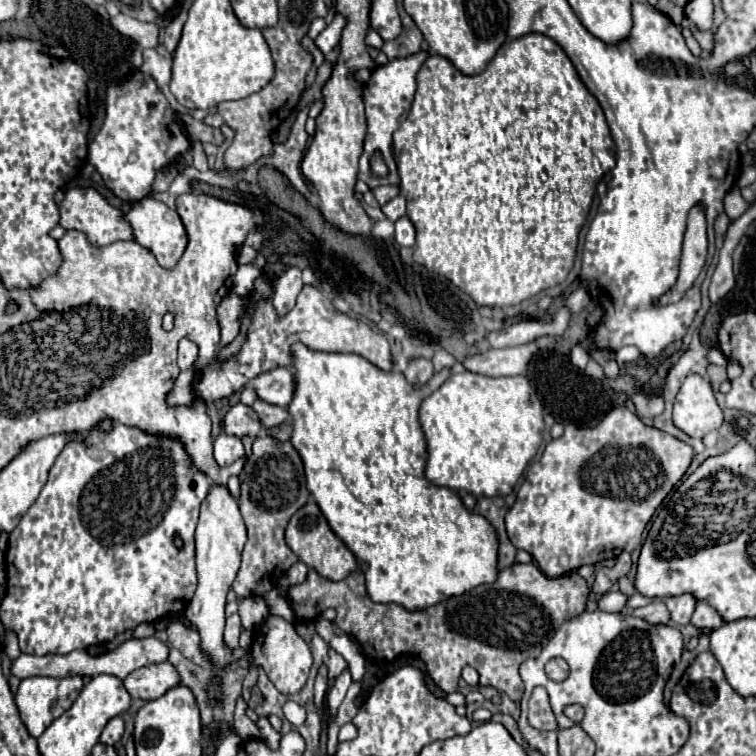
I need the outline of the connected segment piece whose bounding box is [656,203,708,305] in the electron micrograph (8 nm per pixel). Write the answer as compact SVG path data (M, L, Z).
M698 203L692 207L688 215L688 229L684 233L684 243L682 243L682 259L680 259L680 275L672 289L668 289L656 305L668 305L676 303L694 283L694 279L700 275L706 259L706 211L704 205Z

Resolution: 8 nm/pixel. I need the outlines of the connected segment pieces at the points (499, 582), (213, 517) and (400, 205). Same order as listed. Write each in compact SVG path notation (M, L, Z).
M623 551L616 557L616 567L599 569L593 585L588 587L586 579L578 573L552 579L534 563L516 563L514 567L502 569L492 585L480 585L470 593L452 597L424 611L406 611L396 603L374 603L366 593L362 571L352 571L346 579L332 581L310 569L308 579L290 589L286 599L298 621L312 621L322 615L324 609L334 607L338 613L334 623L344 633L356 637L366 657L384 661L404 654L420 657L426 665L426 675L444 693L456 691L462 669L470 665L478 671L480 685L490 685L518 703L524 693L518 667L526 659L538 657L564 621L586 611L590 593L608 592L618 579L628 575L630 567L630 553Z
M212 485L206 499L200 507L200 519L196 525L196 569L198 569L198 589L192 597L190 605L186 607L186 619L198 629L202 639L202 649L206 655L220 667L228 665L234 659L240 659L244 651L238 649L226 649L222 641L224 633L224 605L226 605L226 593L232 587L232 581L240 567L240 555L246 543L246 525L242 521L242 515L238 511L238 505L234 497L230 495L226 485Z
M400 193L400 195L394 197L392 201L388 201L388 203L382 207L382 211L386 213L386 217L388 217L390 221L398 221L400 217L404 217L404 215L406 215L406 199L404 199L404 195Z

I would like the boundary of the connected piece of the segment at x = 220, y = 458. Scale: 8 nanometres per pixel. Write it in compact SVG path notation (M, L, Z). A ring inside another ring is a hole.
M220 433L216 439L214 439L214 459L220 467L226 467L226 465L232 465L238 457L244 455L244 445L238 437L234 435L226 435L226 433Z

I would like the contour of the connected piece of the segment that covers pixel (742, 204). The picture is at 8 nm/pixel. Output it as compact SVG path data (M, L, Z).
M732 187L732 189L726 193L726 197L724 197L724 207L726 207L728 217L734 221L734 219L738 219L738 217L750 207L750 203L746 203L746 201L742 199L738 187Z

